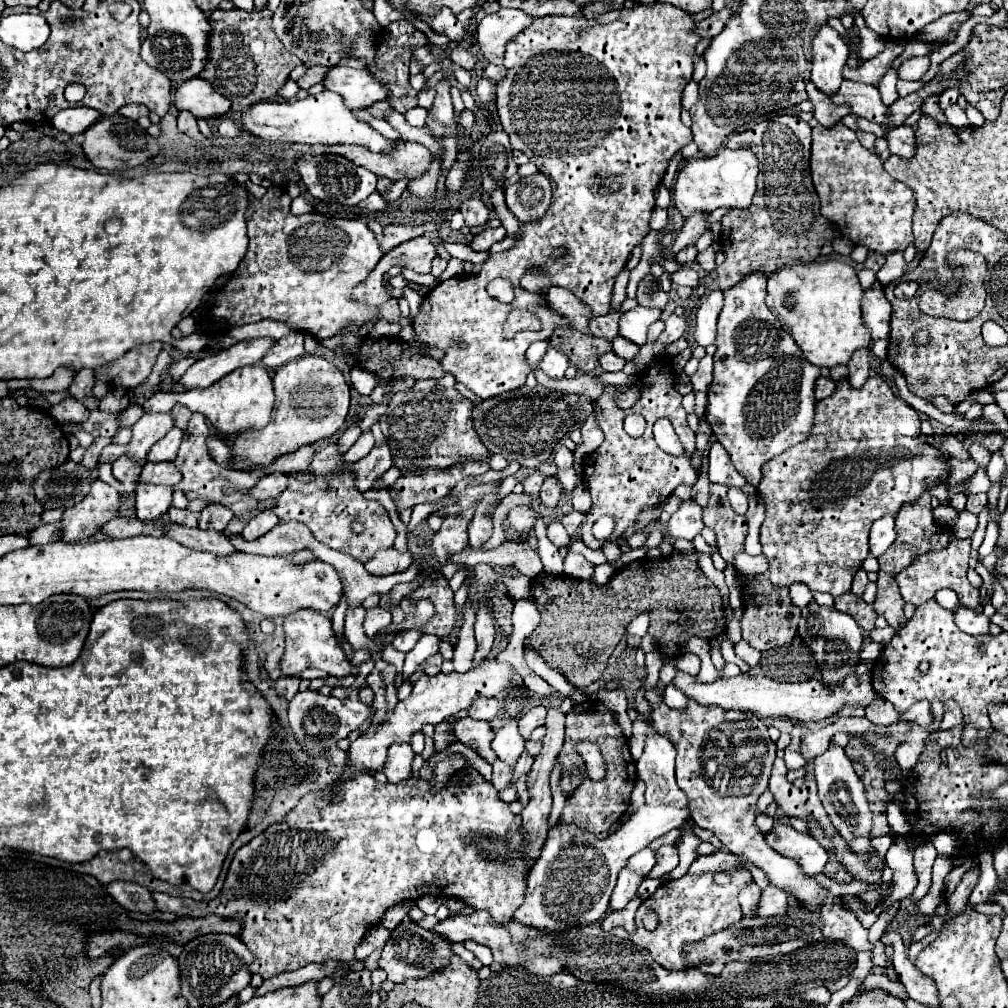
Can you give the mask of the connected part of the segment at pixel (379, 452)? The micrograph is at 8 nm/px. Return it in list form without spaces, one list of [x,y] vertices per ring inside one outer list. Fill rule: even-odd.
[[[384,442],[382,446],[372,448],[372,452],[366,458],[358,460],[352,466],[352,472],[356,472],[356,488],[360,488],[360,492],[366,492],[372,486],[372,482],[378,476],[382,476],[390,466],[392,466],[392,454],[388,444]]]

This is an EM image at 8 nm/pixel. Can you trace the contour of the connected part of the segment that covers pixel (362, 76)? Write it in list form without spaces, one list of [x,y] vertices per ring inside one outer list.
[[[334,66],[322,80],[324,88],[344,98],[344,104],[352,110],[368,108],[388,96],[386,88],[366,70],[354,70],[350,66]]]

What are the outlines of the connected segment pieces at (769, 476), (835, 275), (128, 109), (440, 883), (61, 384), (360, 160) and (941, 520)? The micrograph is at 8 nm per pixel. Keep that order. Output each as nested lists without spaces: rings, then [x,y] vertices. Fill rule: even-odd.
[[[874,368],[862,388],[852,388],[848,378],[838,380],[834,394],[816,402],[816,420],[808,440],[766,462],[762,466],[762,474],[764,478],[758,486],[758,494],[766,502],[766,520],[760,528],[760,542],[764,556],[770,562],[770,582],[778,588],[804,582],[810,590],[828,592],[834,598],[850,592],[852,578],[868,556],[868,532],[874,520],[884,514],[896,516],[904,504],[918,500],[926,490],[932,490],[940,482],[954,494],[988,492],[992,484],[986,468],[980,466],[972,478],[958,486],[950,486],[948,478],[952,468],[948,454],[940,452],[936,446],[920,442],[918,412],[898,398],[884,376],[880,376]]]
[[[826,260],[784,266],[770,274],[766,304],[810,364],[832,368],[846,364],[858,348],[868,348],[872,344],[860,312],[862,296],[864,290],[854,268],[846,262]]]
[[[126,104],[118,110],[122,116],[130,118],[130,120],[138,120],[142,116],[148,116],[149,110],[143,104]]]
[[[468,766],[468,772],[464,772],[464,780],[454,780],[448,786],[440,788],[440,790],[432,790],[432,782],[426,782],[422,778],[410,778],[398,784],[380,784],[374,780],[374,776],[370,774],[358,774],[352,776],[348,782],[342,782],[340,786],[340,796],[342,800],[336,804],[328,804],[322,814],[316,808],[316,800],[320,794],[324,792],[310,792],[308,796],[304,796],[298,806],[288,814],[288,818],[282,824],[274,824],[270,826],[264,834],[256,836],[252,842],[248,842],[246,846],[242,846],[228,870],[226,882],[220,890],[220,896],[214,898],[212,902],[208,902],[206,906],[200,908],[190,908],[188,914],[190,916],[208,916],[208,914],[218,914],[218,916],[234,916],[234,914],[242,914],[242,932],[240,938],[244,940],[244,944],[248,946],[248,950],[256,956],[254,964],[250,964],[250,972],[252,974],[260,974],[262,978],[272,978],[280,972],[290,972],[296,970],[300,966],[306,966],[310,962],[316,964],[324,964],[326,960],[340,960],[340,962],[348,962],[354,960],[354,948],[362,942],[364,934],[368,928],[376,926],[380,922],[380,918],[384,916],[384,912],[398,904],[398,902],[406,902],[406,900],[416,900],[420,896],[440,896],[440,898],[460,898],[464,900],[468,906],[472,906],[474,910],[486,910],[492,914],[492,918],[498,924],[504,924],[512,918],[514,910],[522,904],[524,900],[524,892],[526,892],[526,862],[522,858],[524,854],[524,842],[522,842],[522,818],[514,816],[508,808],[506,802],[500,800],[496,788],[492,786],[490,780],[482,778],[478,774],[478,770],[474,766]]]
[[[58,368],[50,378],[42,378],[42,380],[30,380],[30,388],[34,388],[36,392],[62,392],[68,390],[72,380],[74,380],[76,370],[70,368]]]
[[[398,142],[392,152],[372,152],[368,148],[360,146],[332,146],[324,148],[318,146],[314,152],[318,154],[340,154],[348,158],[356,166],[364,166],[366,170],[374,172],[376,176],[384,176],[390,180],[402,180],[402,178],[418,178],[422,176],[430,166],[430,150],[416,142]]]
[[[939,505],[933,510],[933,518],[941,527],[953,528],[959,513],[951,505]]]

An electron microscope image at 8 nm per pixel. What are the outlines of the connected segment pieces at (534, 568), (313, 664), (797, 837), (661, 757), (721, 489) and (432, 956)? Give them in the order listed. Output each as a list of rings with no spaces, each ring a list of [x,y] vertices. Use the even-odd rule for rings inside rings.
[[[505,541],[499,547],[483,550],[467,547],[451,556],[450,562],[463,564],[469,569],[485,563],[495,566],[515,566],[528,578],[542,572],[542,562],[538,552],[534,552],[526,542]]]
[[[298,610],[284,618],[284,632],[286,632],[286,650],[280,662],[282,674],[298,676],[306,668],[318,668],[334,678],[346,678],[351,673],[351,665],[346,660],[342,646],[336,642],[330,620],[316,612],[316,610]]]
[[[774,824],[772,832],[766,834],[766,842],[780,852],[784,858],[796,860],[808,876],[820,874],[828,862],[828,852],[810,834],[802,834],[788,824]]]
[[[664,736],[646,738],[644,754],[636,760],[638,778],[646,782],[648,804],[674,804],[680,808],[688,806],[686,794],[678,788],[674,776],[674,746]]]
[[[712,484],[710,502],[704,508],[704,524],[716,532],[716,544],[720,556],[734,566],[734,556],[744,550],[744,538],[748,534],[746,516],[738,515],[726,496],[728,486]]]
[[[406,920],[402,924],[398,924],[390,936],[390,940],[386,942],[380,960],[376,962],[378,968],[382,968],[388,974],[388,980],[402,984],[404,980],[410,978],[426,978],[432,976],[434,972],[438,972],[440,968],[444,968],[448,964],[448,960],[452,958],[452,950],[450,950],[450,942],[444,940],[442,936],[424,930],[420,926],[416,926],[414,922]]]

